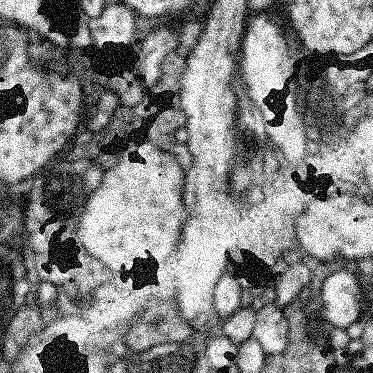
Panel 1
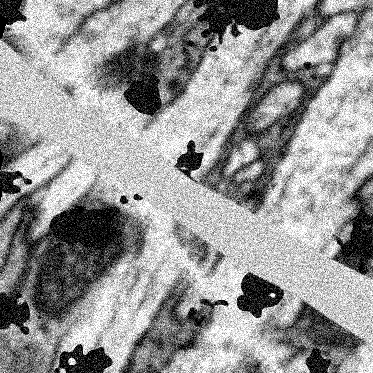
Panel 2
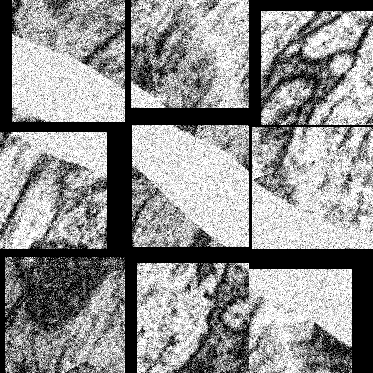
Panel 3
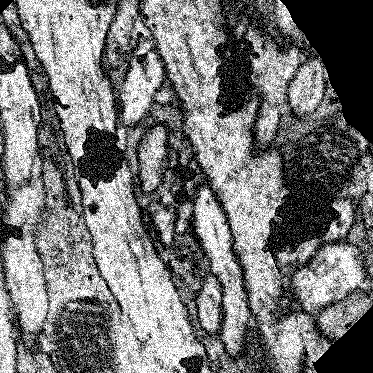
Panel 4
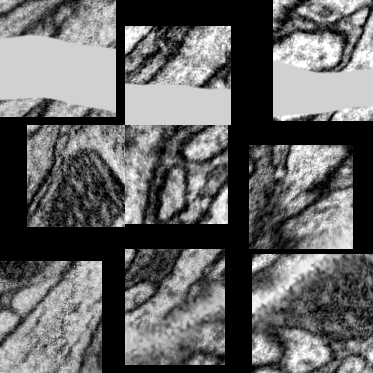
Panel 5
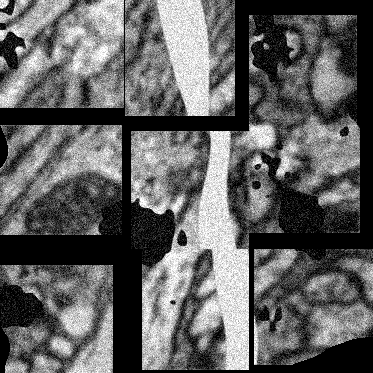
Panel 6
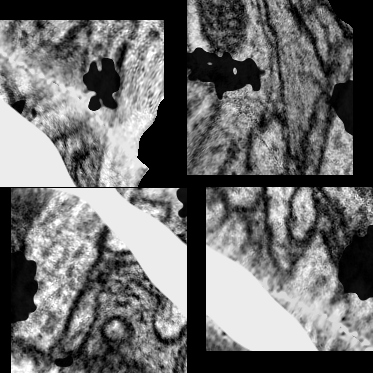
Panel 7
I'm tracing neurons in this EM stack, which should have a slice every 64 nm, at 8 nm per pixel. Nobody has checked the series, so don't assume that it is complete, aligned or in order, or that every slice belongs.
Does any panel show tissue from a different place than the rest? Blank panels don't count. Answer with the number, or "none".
1

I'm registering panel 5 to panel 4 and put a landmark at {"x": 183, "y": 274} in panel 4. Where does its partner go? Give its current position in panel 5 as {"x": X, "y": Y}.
{"x": 148, "y": 260}

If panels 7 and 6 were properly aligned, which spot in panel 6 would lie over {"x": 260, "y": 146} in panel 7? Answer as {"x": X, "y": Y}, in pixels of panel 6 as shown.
{"x": 95, "y": 46}

